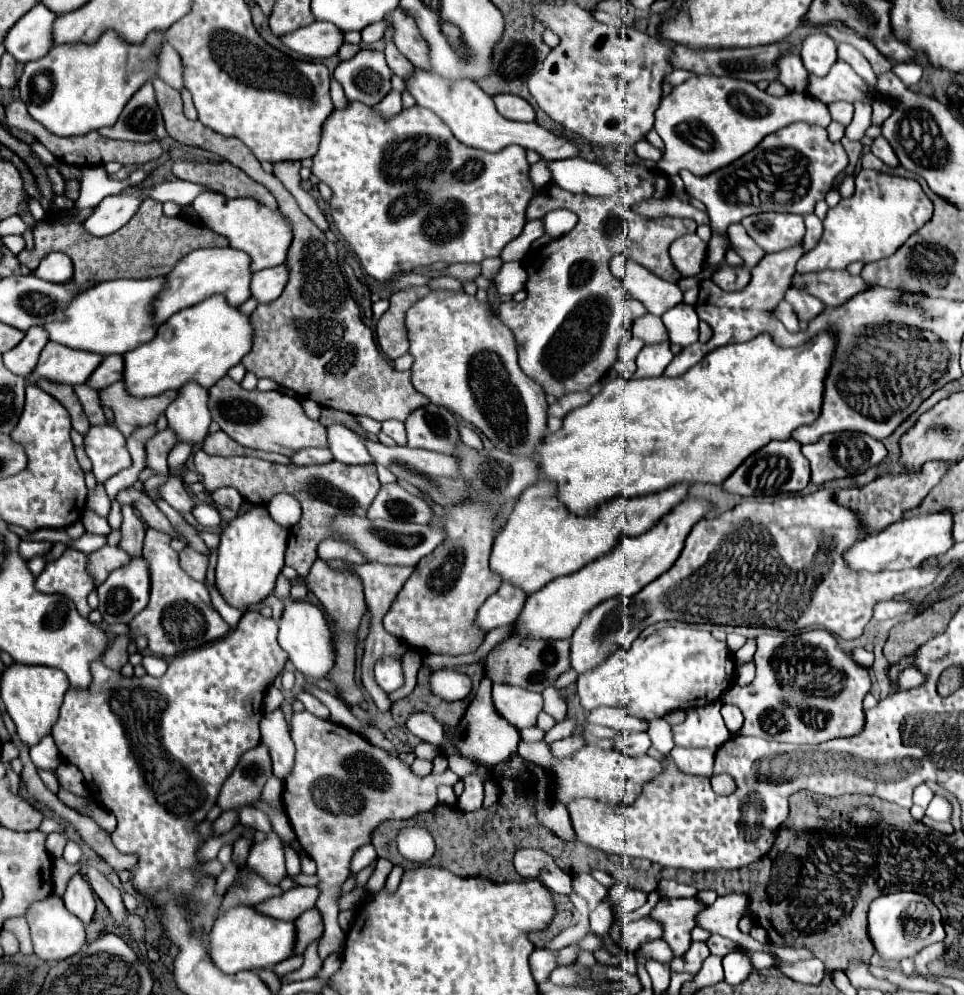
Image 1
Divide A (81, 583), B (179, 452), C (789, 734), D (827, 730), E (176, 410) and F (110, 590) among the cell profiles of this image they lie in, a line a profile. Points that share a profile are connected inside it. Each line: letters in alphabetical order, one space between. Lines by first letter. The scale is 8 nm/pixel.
A
B
C D
E
F

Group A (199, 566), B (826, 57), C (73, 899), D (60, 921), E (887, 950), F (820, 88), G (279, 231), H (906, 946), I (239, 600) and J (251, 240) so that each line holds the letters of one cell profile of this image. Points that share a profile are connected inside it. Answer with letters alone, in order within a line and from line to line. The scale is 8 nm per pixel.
A
B
C
D
E H
F
G J
I

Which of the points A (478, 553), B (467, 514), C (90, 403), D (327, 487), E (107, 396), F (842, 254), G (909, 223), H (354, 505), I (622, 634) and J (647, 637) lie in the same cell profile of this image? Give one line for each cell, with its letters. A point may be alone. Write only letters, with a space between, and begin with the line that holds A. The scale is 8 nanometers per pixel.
A B
C
D H
E
F G
I
J

